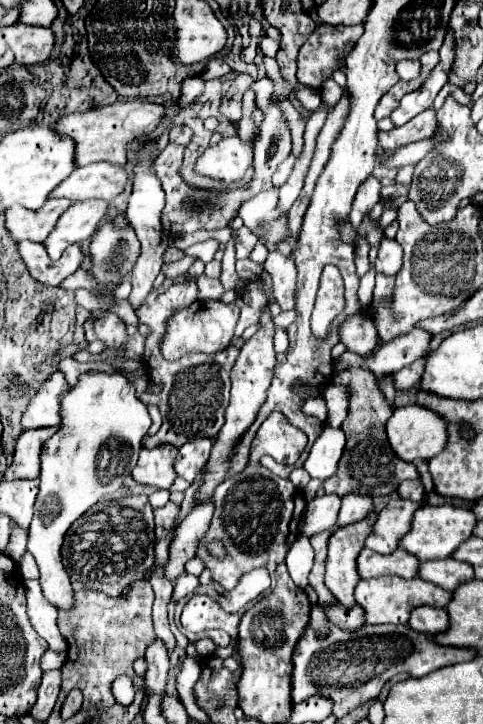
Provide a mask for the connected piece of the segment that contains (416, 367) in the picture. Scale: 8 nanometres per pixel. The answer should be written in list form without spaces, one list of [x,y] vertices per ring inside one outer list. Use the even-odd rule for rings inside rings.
[[[424,357],[416,359],[410,367],[404,367],[402,371],[394,373],[394,387],[398,391],[406,391],[412,389],[414,385],[420,383],[420,375],[424,373]]]

